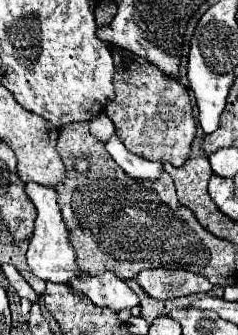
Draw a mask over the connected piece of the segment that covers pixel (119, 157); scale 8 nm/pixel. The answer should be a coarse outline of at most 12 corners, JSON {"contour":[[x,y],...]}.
{"contour":[[111,137],[107,151],[133,179],[157,179],[163,165],[129,153],[119,137]]}

